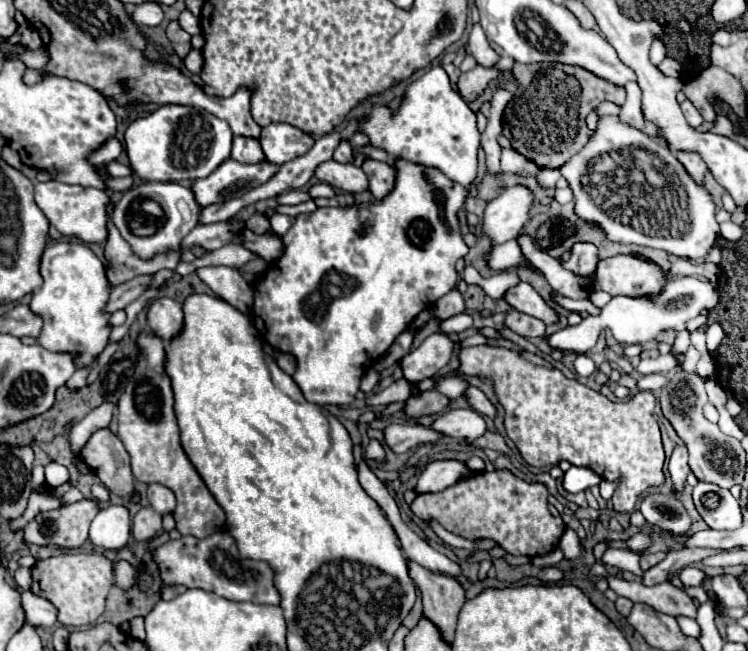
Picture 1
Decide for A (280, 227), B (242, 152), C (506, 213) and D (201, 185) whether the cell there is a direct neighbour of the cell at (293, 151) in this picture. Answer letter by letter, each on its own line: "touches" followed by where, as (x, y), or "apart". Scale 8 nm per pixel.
A: apart
B: touches (261, 148)
C: apart
D: touches (272, 161)

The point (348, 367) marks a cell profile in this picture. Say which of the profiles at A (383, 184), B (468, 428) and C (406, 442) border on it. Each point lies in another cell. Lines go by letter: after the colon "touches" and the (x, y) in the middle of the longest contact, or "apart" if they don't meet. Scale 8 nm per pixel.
A: touches (391, 188)
B: apart
C: apart

